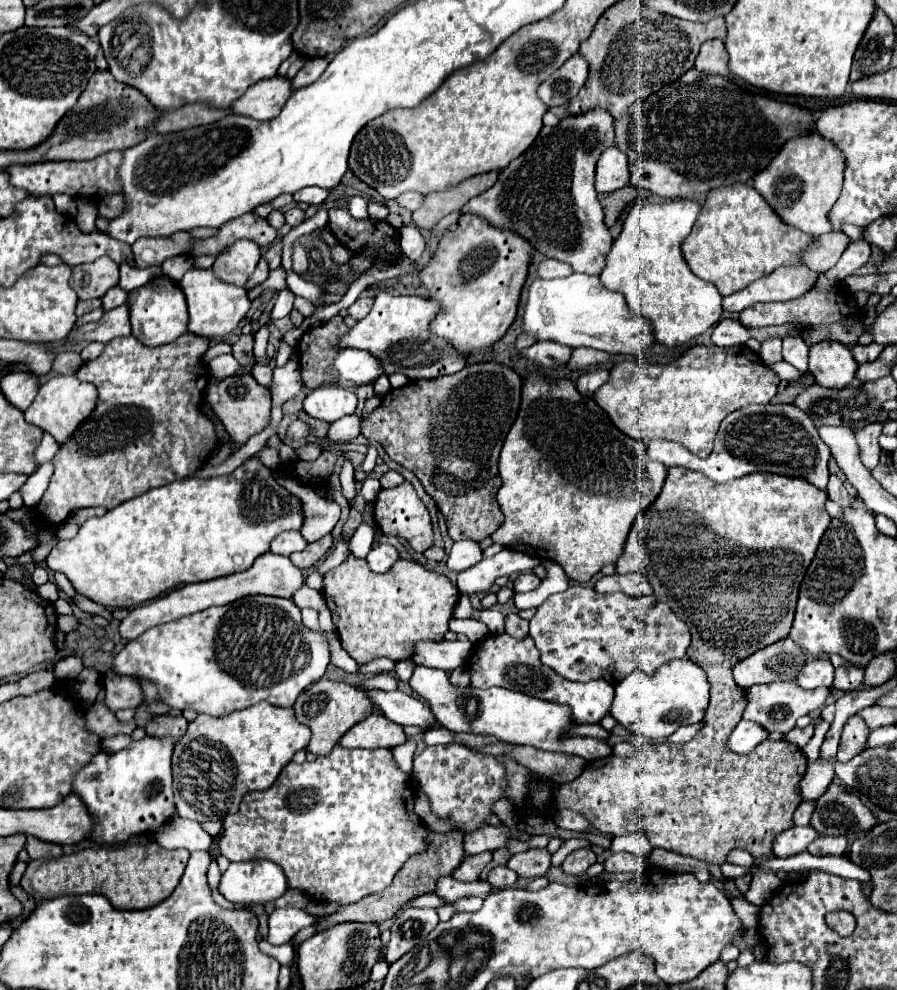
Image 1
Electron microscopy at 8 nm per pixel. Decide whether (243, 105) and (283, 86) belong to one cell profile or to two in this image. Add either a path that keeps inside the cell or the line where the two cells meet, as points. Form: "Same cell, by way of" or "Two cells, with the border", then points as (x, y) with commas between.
Same cell, by way of (245, 105), (264, 97)

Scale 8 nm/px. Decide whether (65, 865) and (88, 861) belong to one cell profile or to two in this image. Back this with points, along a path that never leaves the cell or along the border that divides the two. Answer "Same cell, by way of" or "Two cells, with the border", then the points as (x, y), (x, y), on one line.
Same cell, by way of (76, 862)

